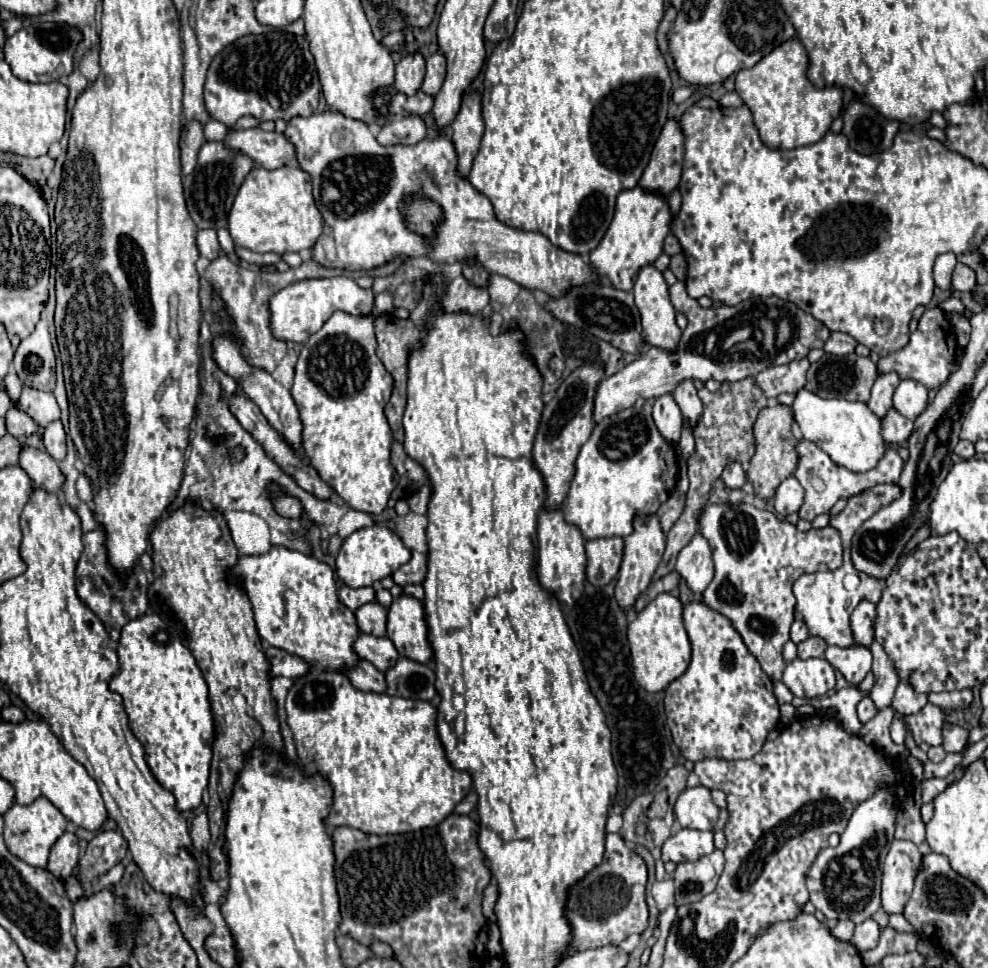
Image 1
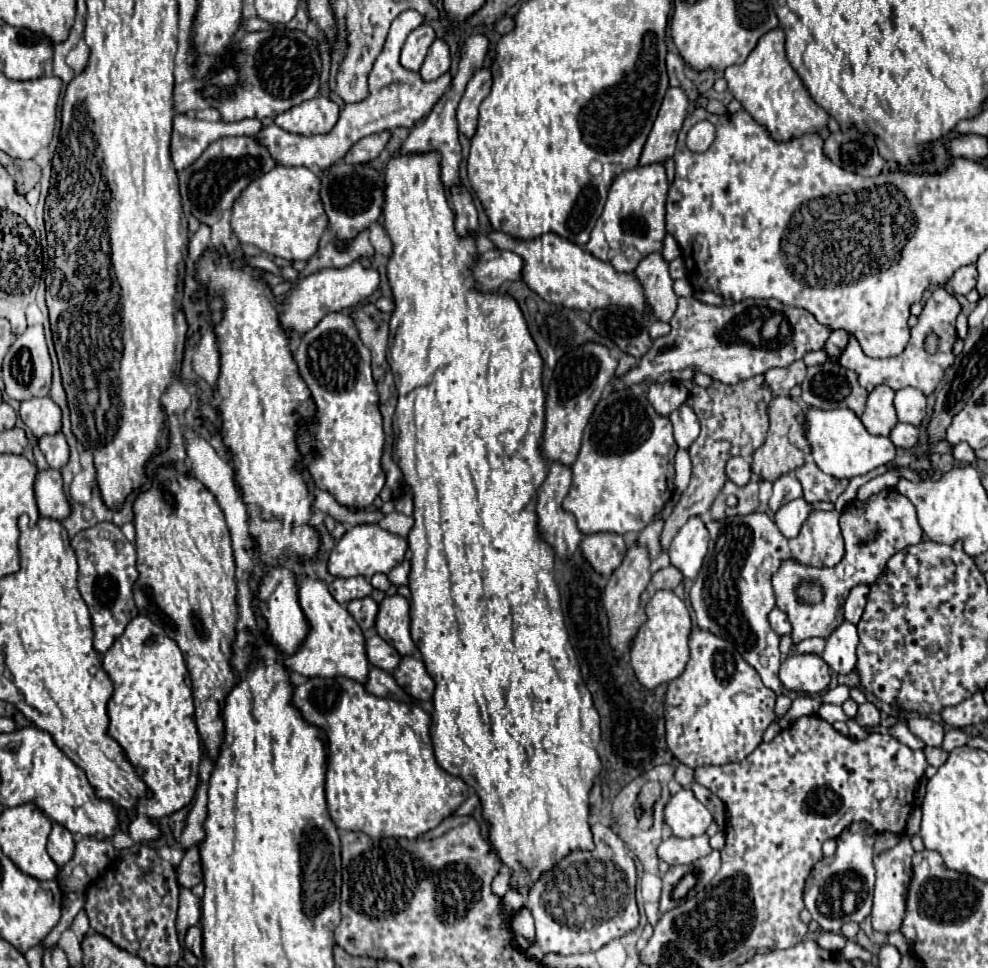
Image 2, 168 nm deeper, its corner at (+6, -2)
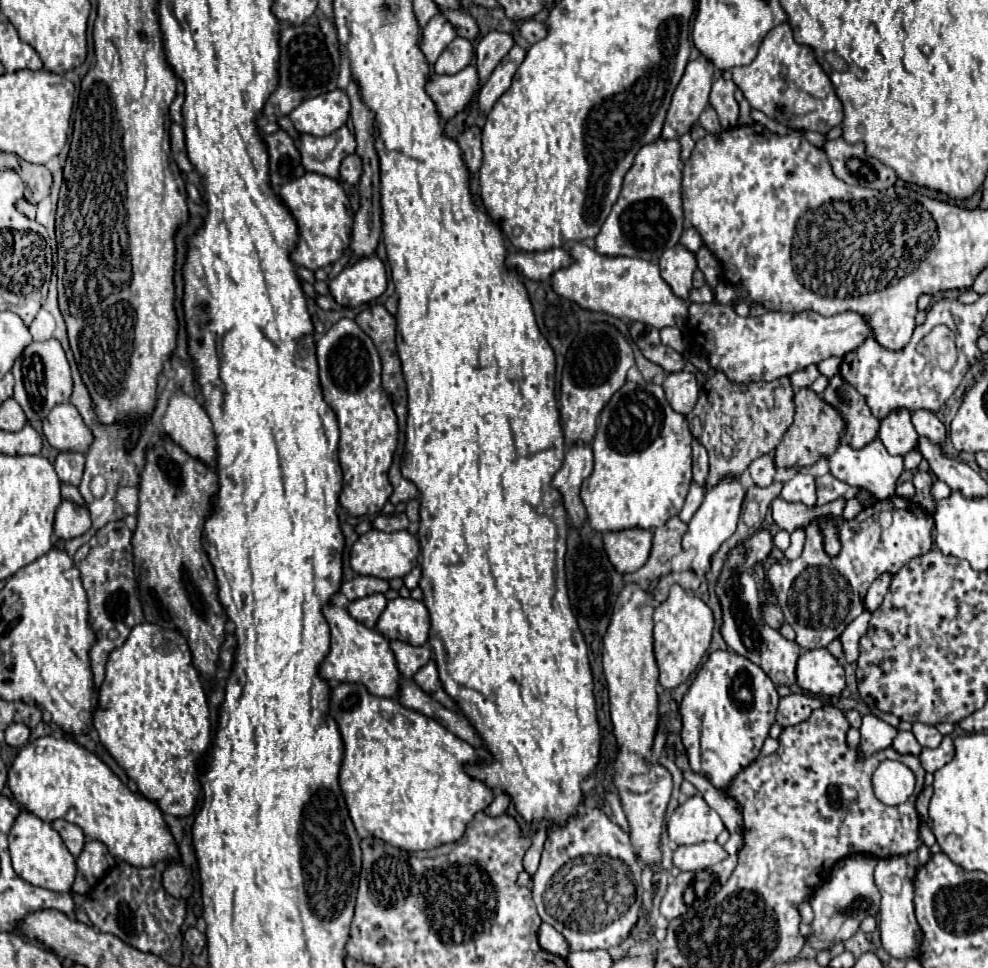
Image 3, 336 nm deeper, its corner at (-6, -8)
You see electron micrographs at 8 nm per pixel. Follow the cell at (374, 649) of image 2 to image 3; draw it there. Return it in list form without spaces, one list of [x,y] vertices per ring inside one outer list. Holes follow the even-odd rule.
[[[399,640],[391,642],[391,650],[397,660],[397,670],[403,678],[413,678],[413,674],[425,666],[431,658],[431,648],[429,646],[411,646]]]

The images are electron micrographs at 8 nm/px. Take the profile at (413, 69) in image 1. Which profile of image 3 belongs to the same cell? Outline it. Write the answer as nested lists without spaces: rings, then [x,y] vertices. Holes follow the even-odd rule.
[[[433,16],[433,20],[423,28],[423,34],[421,34],[421,42],[419,42],[419,48],[427,60],[429,66],[435,64],[435,60],[439,58],[439,54],[449,46],[449,42],[455,38],[455,30],[453,26],[441,16]]]

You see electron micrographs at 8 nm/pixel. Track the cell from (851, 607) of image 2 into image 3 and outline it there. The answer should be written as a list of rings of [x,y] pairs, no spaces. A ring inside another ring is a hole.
[[[881,574],[869,588],[867,596],[865,596],[865,610],[875,612],[879,608],[879,604],[883,602],[885,592],[889,590],[889,582],[891,582],[891,574]]]

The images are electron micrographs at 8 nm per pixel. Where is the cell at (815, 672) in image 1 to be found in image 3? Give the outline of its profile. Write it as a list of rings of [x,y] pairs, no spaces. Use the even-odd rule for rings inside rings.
[[[825,648],[809,650],[799,656],[797,686],[825,698],[839,696],[845,688],[845,670]]]

